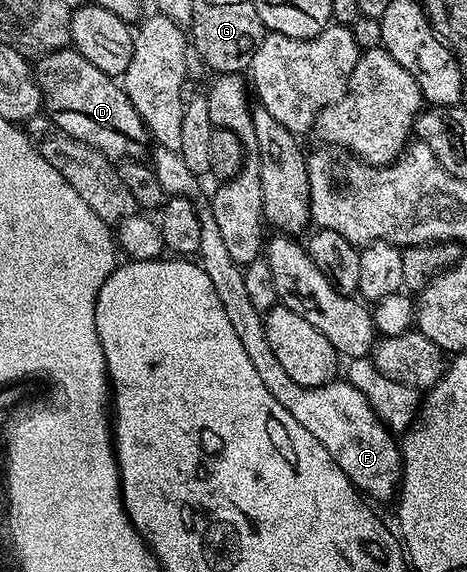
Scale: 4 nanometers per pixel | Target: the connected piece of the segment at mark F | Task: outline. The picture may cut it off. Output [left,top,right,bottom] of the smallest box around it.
[152,147,402,501]

